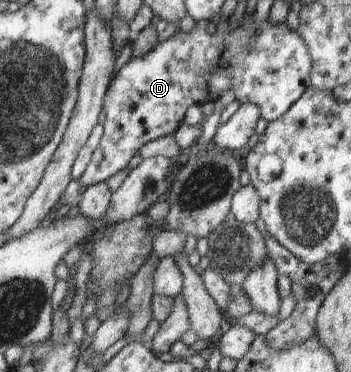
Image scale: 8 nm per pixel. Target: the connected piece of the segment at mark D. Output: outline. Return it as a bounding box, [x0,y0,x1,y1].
[79,16,311,190]

